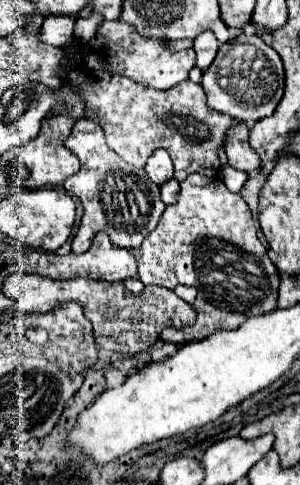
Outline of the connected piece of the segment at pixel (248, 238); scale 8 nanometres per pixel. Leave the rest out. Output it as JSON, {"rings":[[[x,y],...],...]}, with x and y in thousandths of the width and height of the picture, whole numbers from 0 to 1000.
{"rings":[[[643,357],[603,373],[590,414],[550,427],[523,472],[457,513],[437,513],[437,526],[457,534],[463,571],[483,588],[577,596],[603,584],[657,596],[643,621],[657,658],[603,682],[557,674],[537,687],[543,703],[670,703],[723,678],[790,678],[837,645],[897,645],[923,633],[930,559],[857,489],[810,406],[770,398],[730,365]]]}

